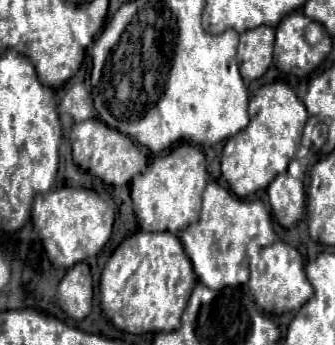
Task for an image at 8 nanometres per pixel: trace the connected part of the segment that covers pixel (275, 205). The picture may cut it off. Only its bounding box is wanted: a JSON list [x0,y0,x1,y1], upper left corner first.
[267,172,305,228]

